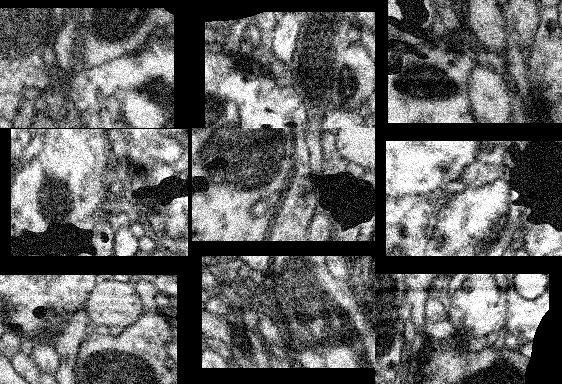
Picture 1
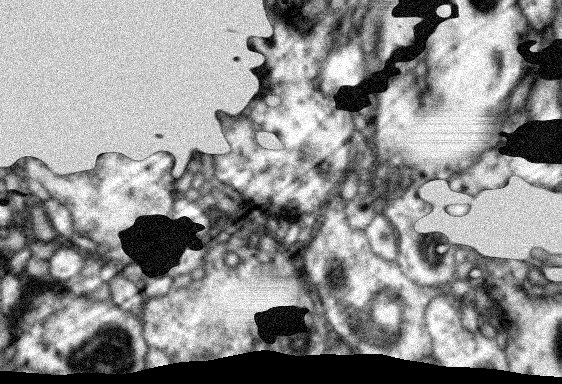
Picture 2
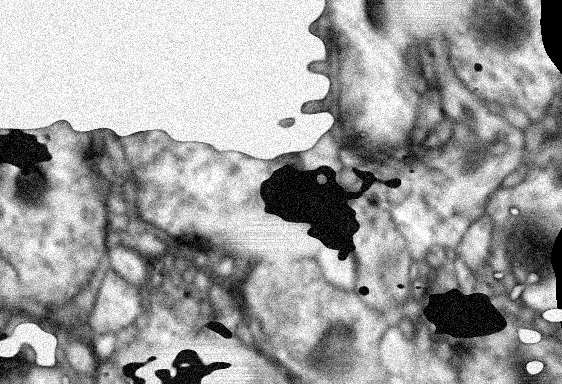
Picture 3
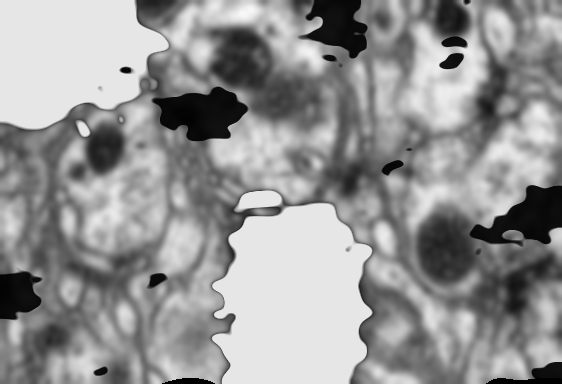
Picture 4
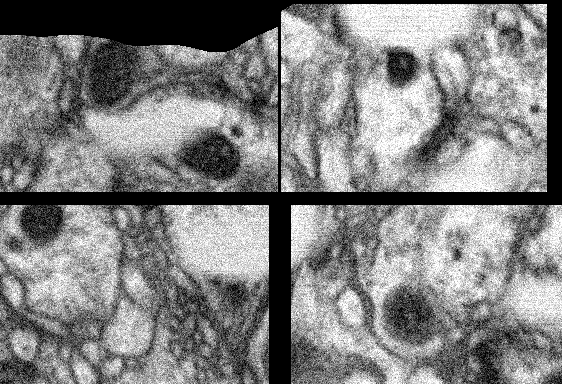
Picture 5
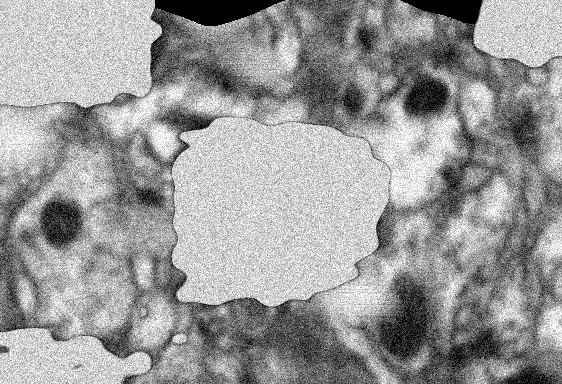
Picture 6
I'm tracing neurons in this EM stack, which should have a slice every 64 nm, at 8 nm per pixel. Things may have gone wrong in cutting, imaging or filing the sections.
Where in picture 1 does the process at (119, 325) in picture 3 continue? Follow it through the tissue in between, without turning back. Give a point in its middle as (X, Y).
(115, 303)

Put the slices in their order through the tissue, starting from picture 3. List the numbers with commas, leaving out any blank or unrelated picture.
3, 2, 5, 4, 6, 1

